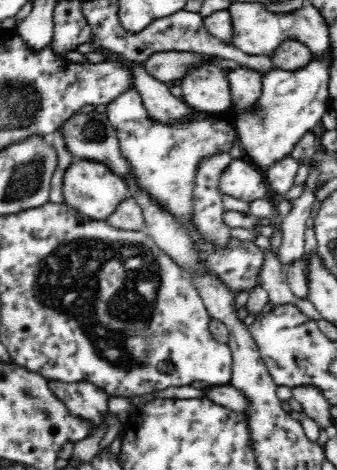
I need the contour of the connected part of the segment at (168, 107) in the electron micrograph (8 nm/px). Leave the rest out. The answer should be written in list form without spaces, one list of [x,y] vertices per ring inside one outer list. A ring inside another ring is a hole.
[[[90,34],[87,42],[95,47],[93,51],[106,58],[106,62],[118,62],[130,70],[133,88],[140,94],[148,117],[154,123],[172,127],[176,123],[192,123],[211,117],[191,108],[183,98],[175,97],[165,83],[150,77],[142,64],[128,61],[112,50],[104,48],[96,39],[96,34]]]

